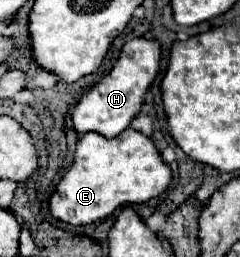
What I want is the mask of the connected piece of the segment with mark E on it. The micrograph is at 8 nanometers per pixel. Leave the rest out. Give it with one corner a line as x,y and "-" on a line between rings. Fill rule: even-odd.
128,127
114,139
86,133
78,139
74,163
58,183
56,193
50,197
50,211
64,223
88,225
106,219
124,205
144,203
162,195
170,183
172,169
162,161
154,141
142,131

